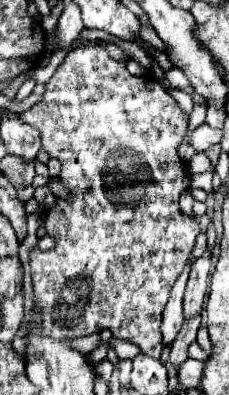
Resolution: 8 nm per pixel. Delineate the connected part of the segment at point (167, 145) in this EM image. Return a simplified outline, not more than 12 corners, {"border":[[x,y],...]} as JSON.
{"border":[[67,53],[41,131],[71,195],[29,255],[43,333],[159,359],[201,231],[189,115]]}

